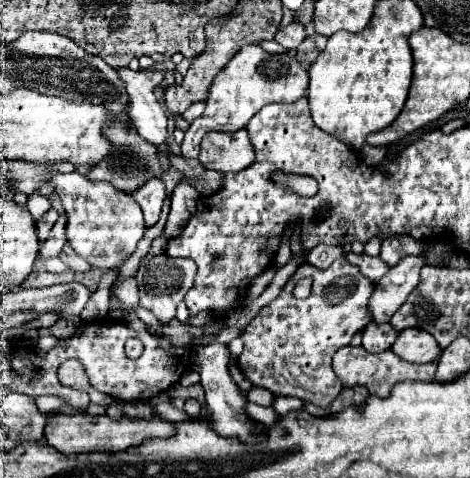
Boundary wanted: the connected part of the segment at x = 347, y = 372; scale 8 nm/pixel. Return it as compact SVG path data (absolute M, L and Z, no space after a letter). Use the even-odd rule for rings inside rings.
M350 345L338 349L338 353L334 355L334 371L336 371L336 375L338 375L338 379L342 381L344 387L352 387L352 385L360 383L370 393L374 393L378 397L390 395L392 385L400 383L400 381L406 381L406 379L432 381L434 373L436 373L436 365L438 363L410 363L410 361L400 359L392 351L384 351L384 353L372 355L372 353L364 351L364 347L350 347Z

